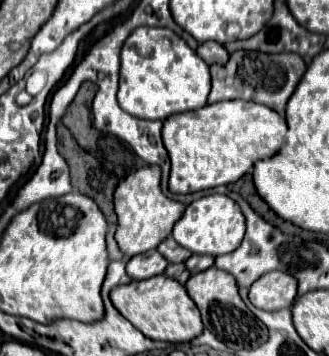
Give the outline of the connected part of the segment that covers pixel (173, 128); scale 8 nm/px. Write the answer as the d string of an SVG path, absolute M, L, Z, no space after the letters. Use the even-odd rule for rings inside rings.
M225 100L201 110L173 114L163 124L163 142L171 158L169 190L189 194L237 182L255 162L275 156L287 138L287 122L275 110L257 102Z

